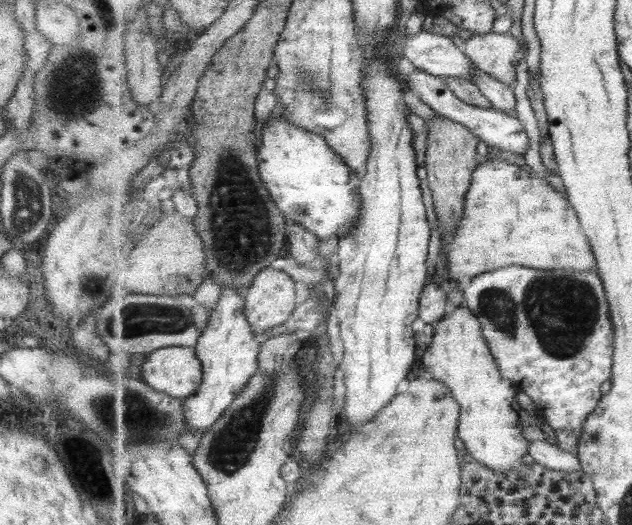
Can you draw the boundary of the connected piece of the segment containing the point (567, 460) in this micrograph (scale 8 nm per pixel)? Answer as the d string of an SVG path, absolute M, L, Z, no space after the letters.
M544 440L531 441L529 454L533 460L554 470L574 472L582 468L578 455L562 450L559 445Z

